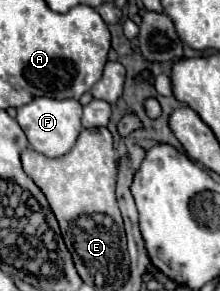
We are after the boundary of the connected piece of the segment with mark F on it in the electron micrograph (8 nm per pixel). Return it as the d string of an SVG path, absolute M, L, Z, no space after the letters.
M39 97L39 99L33 99L31 103L17 109L17 123L25 131L31 147L37 153L55 159L55 157L67 155L67 151L71 151L71 147L75 145L75 139L79 137L79 133L83 129L81 115L83 115L83 107L77 99Z

